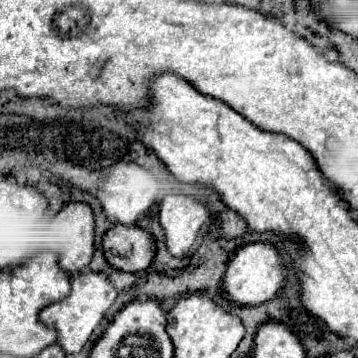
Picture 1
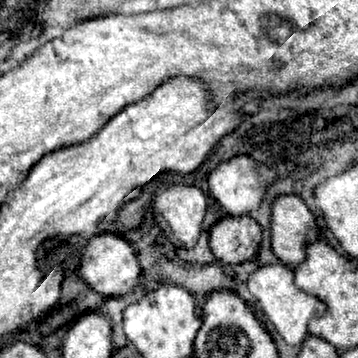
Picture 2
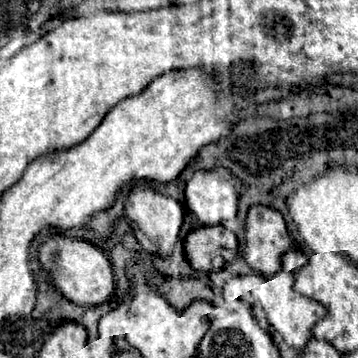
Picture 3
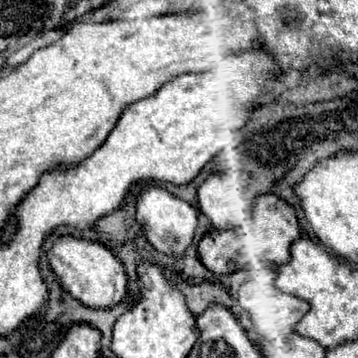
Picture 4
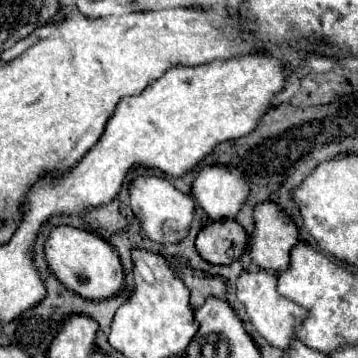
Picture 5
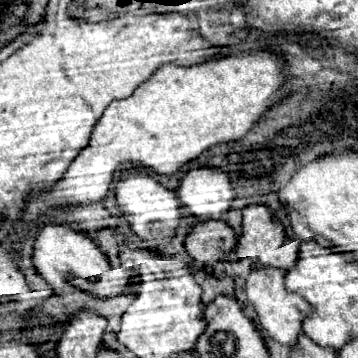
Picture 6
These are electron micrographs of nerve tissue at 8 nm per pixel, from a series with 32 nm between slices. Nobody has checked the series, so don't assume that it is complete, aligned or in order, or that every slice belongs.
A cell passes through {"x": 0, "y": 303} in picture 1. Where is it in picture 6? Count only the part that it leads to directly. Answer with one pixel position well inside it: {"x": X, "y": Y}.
{"x": 347, "y": 301}

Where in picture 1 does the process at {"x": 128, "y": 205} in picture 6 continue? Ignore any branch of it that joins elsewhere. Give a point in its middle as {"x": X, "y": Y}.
{"x": 185, "y": 221}

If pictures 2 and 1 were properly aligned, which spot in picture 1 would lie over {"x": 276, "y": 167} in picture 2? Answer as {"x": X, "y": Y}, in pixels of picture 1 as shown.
{"x": 90, "y": 175}

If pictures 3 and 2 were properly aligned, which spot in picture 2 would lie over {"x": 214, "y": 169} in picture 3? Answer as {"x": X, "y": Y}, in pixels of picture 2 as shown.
{"x": 236, "y": 158}

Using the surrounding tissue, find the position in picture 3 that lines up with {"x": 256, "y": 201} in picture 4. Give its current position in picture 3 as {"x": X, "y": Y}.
{"x": 246, "y": 211}

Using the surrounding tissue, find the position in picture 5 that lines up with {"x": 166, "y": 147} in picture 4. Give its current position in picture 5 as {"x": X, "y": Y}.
{"x": 165, "y": 140}

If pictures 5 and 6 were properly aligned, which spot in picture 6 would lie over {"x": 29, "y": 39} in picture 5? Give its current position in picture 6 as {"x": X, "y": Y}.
{"x": 19, "y": 41}

